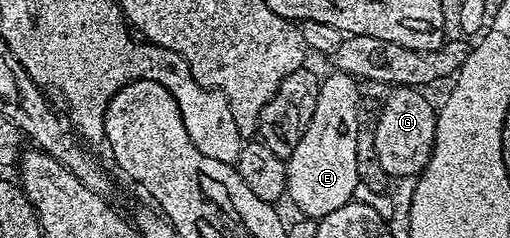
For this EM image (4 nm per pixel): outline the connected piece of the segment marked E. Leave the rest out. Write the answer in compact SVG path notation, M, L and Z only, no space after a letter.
M334 70L331 75L320 80L319 97L315 101L315 113L311 113L311 125L307 133L295 145L295 153L285 164L287 173L287 199L298 207L306 219L322 219L335 209L354 202L357 182L357 130L358 111L363 106L363 96L358 80L352 75Z

